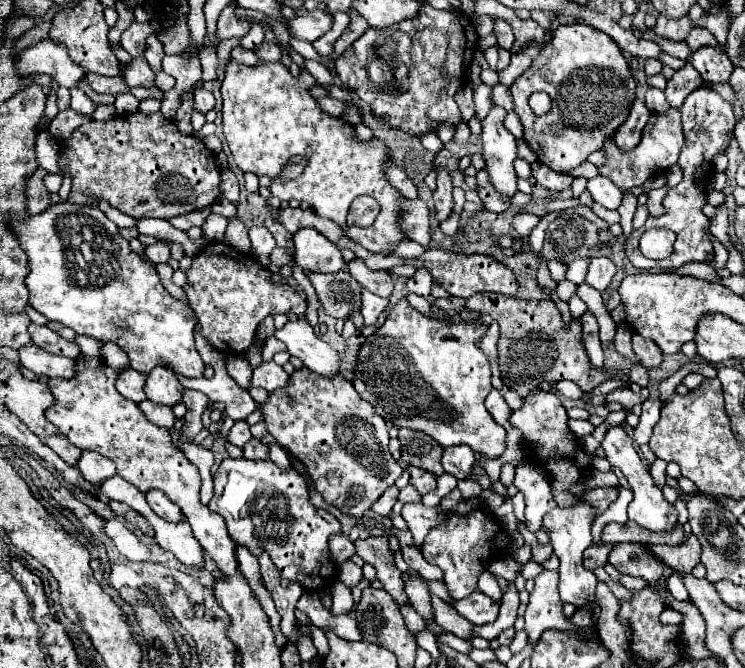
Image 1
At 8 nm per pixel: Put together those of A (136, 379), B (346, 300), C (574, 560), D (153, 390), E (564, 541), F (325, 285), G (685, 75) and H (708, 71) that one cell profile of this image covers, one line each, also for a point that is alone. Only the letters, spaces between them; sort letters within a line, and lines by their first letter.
A
B F
C E
D
G
H

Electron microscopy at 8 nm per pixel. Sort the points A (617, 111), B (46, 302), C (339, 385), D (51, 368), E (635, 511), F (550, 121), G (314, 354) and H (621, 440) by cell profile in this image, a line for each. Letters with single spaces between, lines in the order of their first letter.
A F
B
C
D
E H
G

